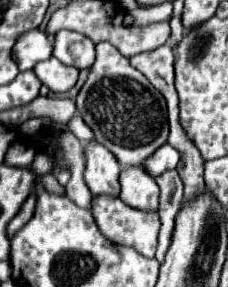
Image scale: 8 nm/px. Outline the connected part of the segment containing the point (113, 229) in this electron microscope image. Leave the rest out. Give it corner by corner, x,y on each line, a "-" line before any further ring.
94,197
92,215
100,231
114,243
154,257
160,229
158,213
144,213
122,205
118,197

